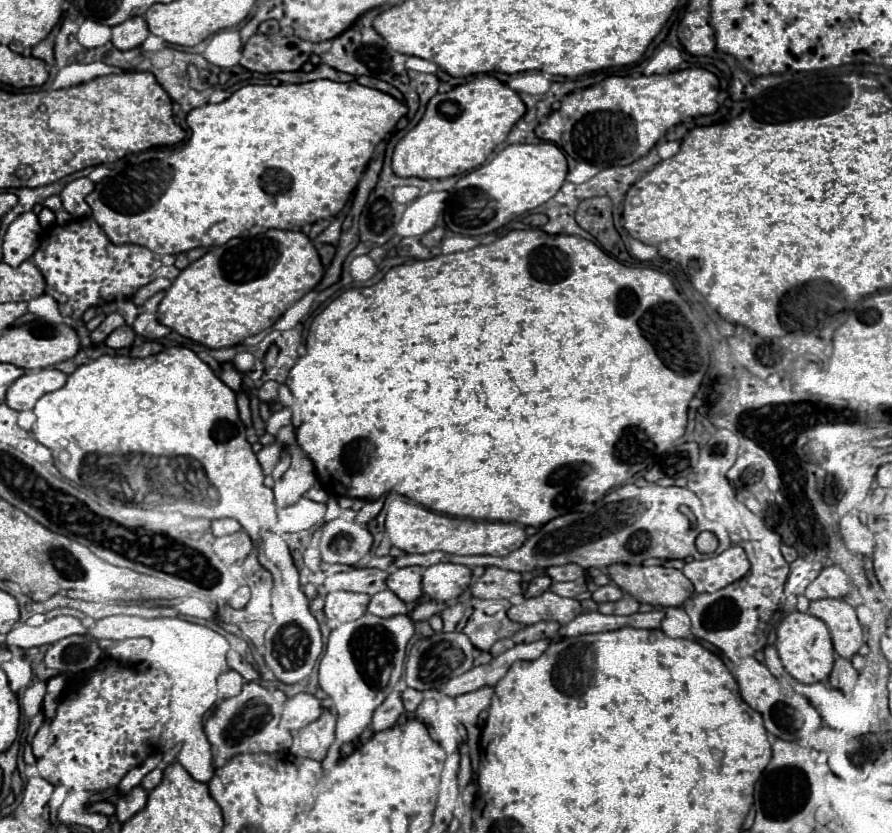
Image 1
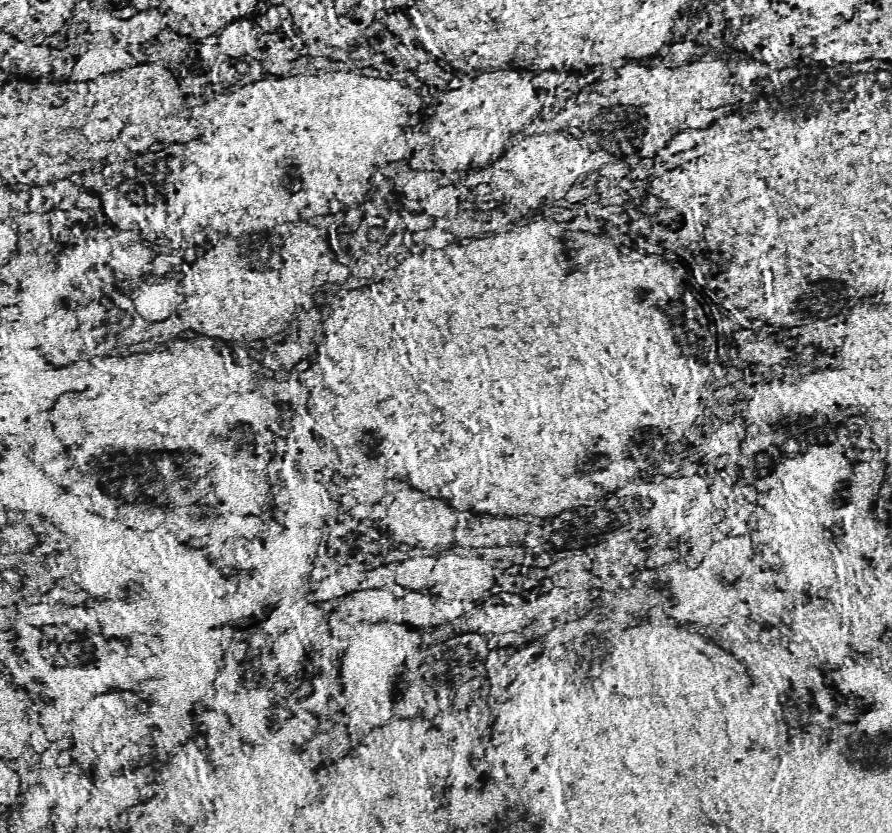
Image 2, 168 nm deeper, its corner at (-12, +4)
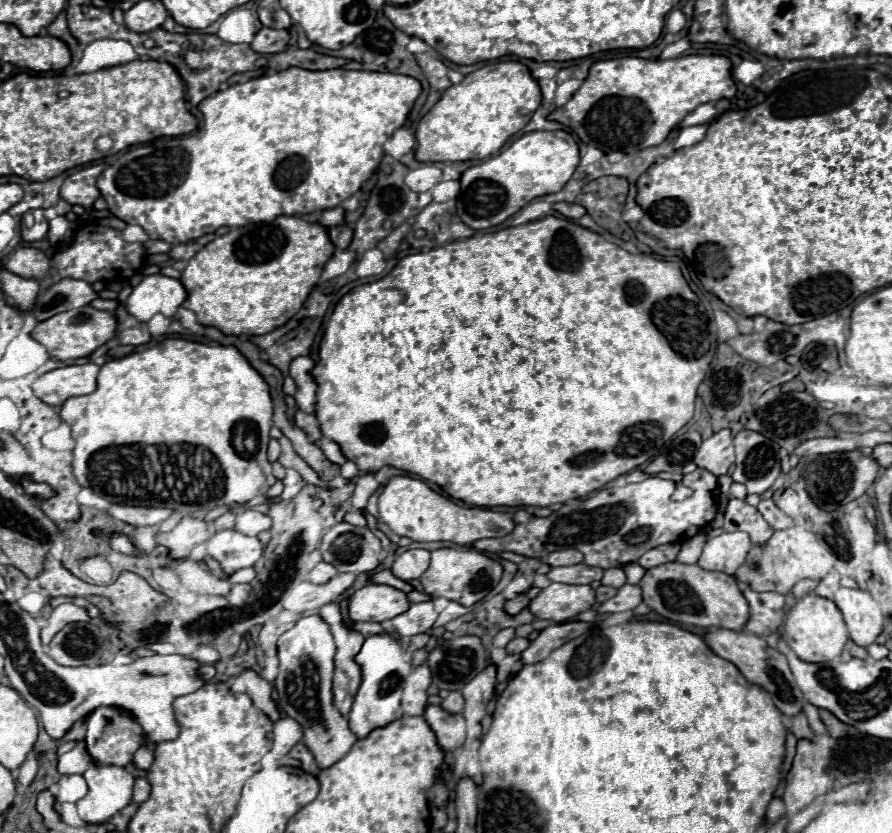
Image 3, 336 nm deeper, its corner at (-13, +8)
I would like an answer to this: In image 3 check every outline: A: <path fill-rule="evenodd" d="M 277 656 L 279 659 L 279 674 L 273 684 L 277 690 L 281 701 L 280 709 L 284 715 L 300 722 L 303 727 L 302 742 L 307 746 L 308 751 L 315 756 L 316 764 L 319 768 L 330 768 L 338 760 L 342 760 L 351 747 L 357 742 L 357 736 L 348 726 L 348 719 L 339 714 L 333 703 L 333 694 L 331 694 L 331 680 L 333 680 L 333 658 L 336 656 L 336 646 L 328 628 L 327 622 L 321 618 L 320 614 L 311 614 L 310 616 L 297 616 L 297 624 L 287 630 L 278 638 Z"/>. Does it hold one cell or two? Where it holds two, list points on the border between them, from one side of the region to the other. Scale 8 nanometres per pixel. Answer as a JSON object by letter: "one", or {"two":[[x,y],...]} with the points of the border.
{"A":"one"}

